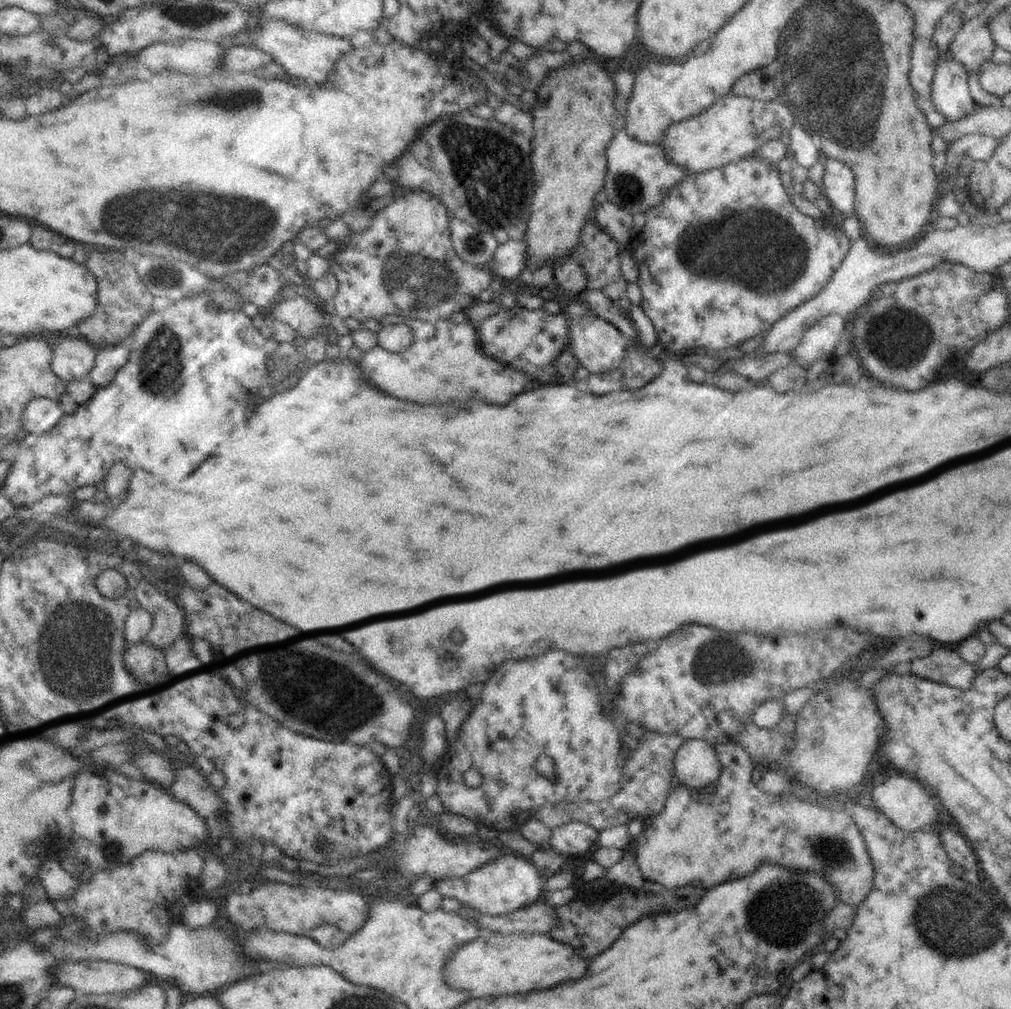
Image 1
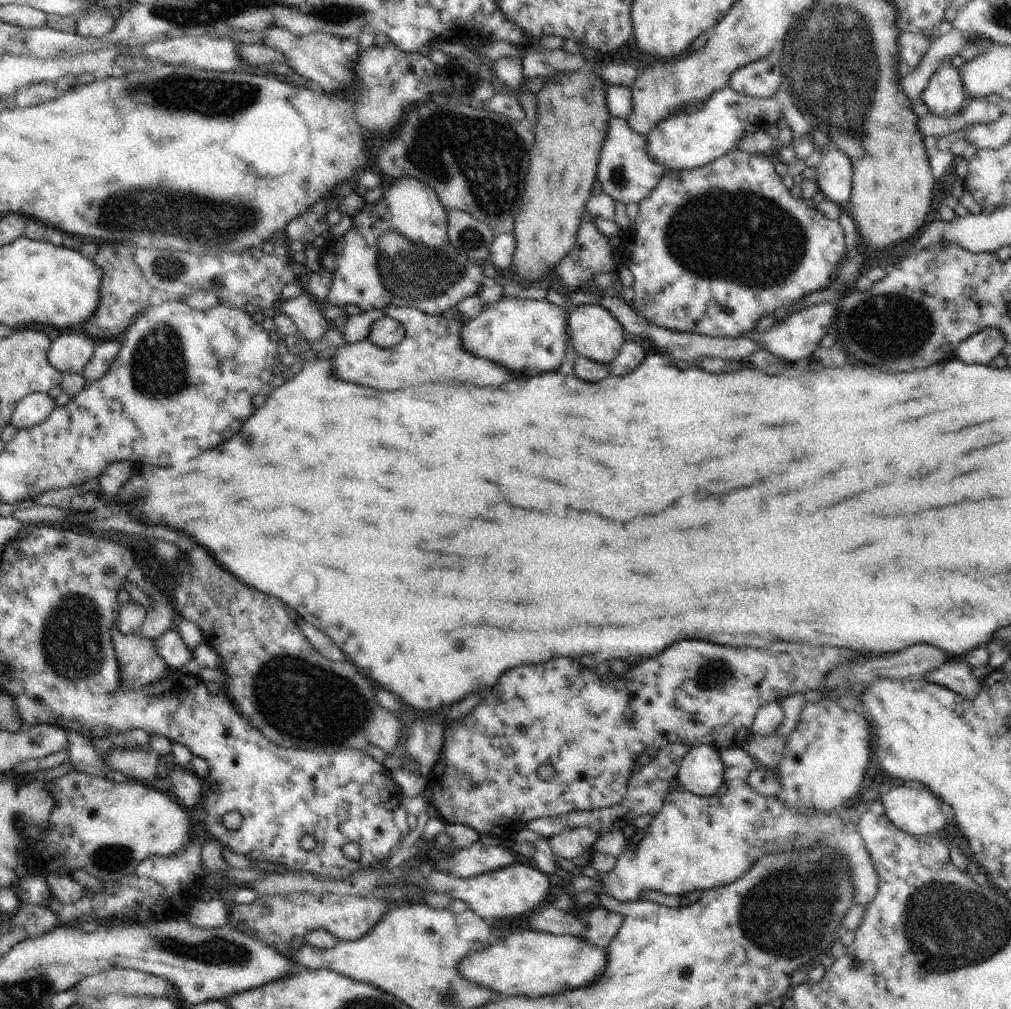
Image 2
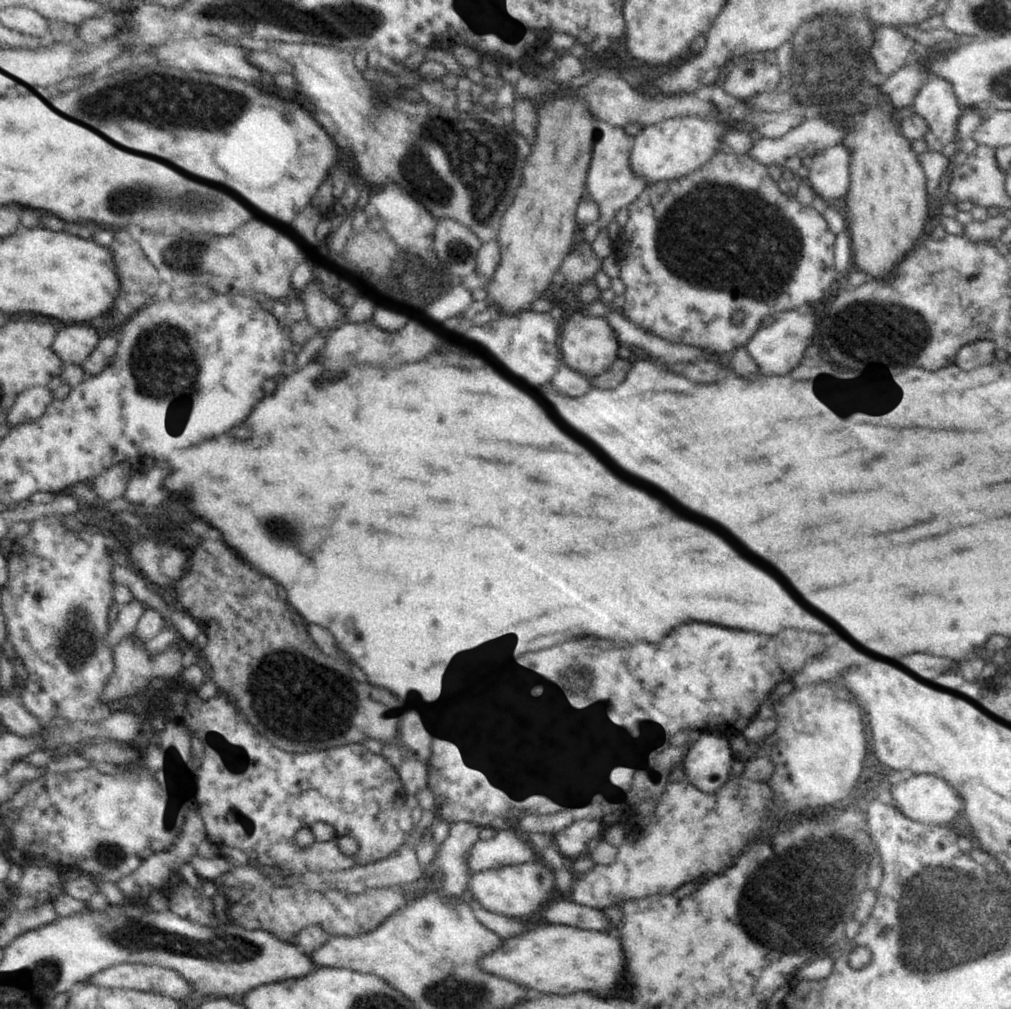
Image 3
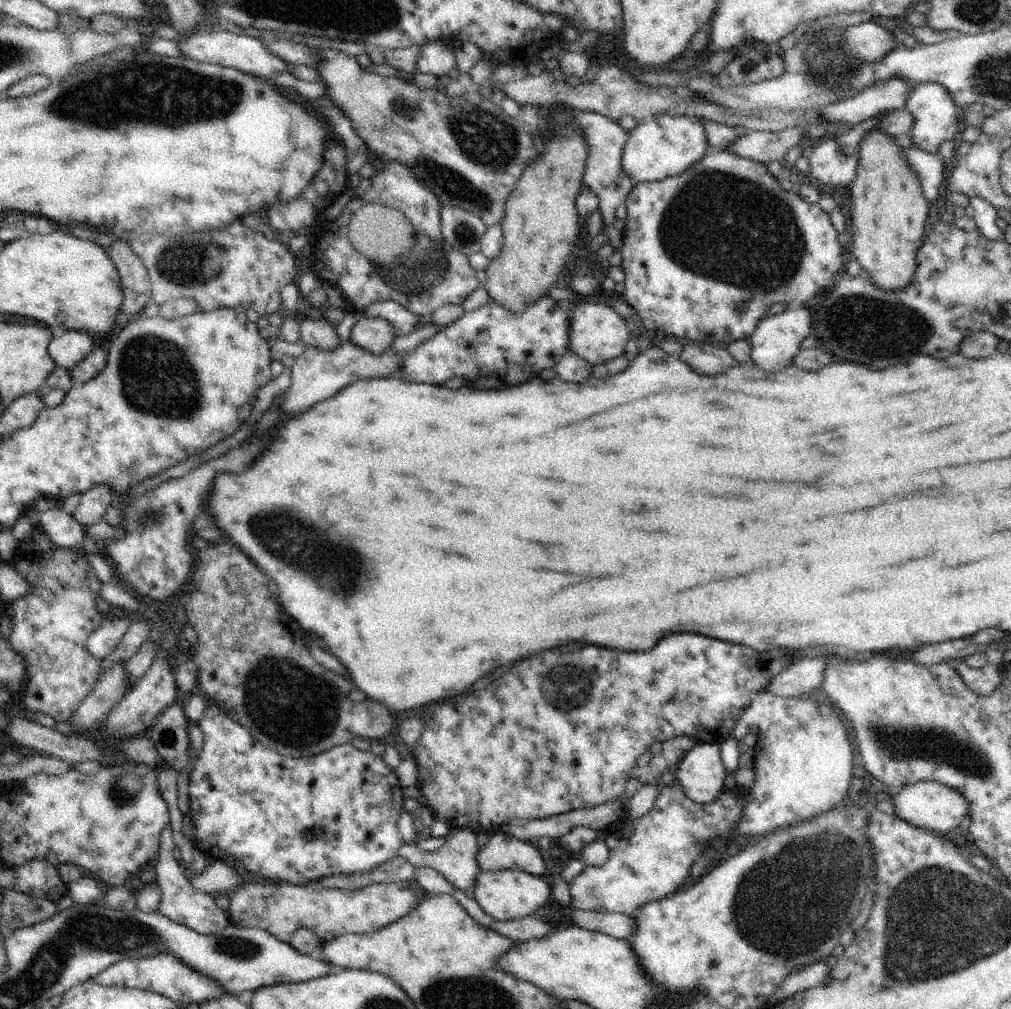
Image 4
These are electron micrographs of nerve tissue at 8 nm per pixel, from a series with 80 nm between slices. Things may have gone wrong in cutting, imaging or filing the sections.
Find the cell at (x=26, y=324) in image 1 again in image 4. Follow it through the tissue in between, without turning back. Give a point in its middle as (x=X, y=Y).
(x=68, y=284)

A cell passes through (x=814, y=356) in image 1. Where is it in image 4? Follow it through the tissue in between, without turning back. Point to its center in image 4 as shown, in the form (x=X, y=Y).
(x=777, y=340)

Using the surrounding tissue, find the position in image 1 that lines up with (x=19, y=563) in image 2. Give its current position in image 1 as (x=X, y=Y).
(x=21, y=572)

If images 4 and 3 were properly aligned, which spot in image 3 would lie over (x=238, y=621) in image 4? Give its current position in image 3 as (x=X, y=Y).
(x=241, y=616)

